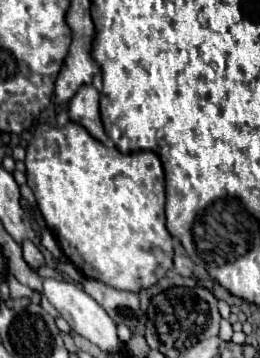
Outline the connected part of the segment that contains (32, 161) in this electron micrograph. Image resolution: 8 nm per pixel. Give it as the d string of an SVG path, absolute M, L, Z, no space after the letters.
M68 122L60 130L40 124L26 150L26 178L32 188L40 212L58 240L66 258L88 278L96 278L116 290L140 292L166 276L172 270L172 236L164 220L164 170L154 152L122 154L118 148L108 148L92 138L80 124Z

